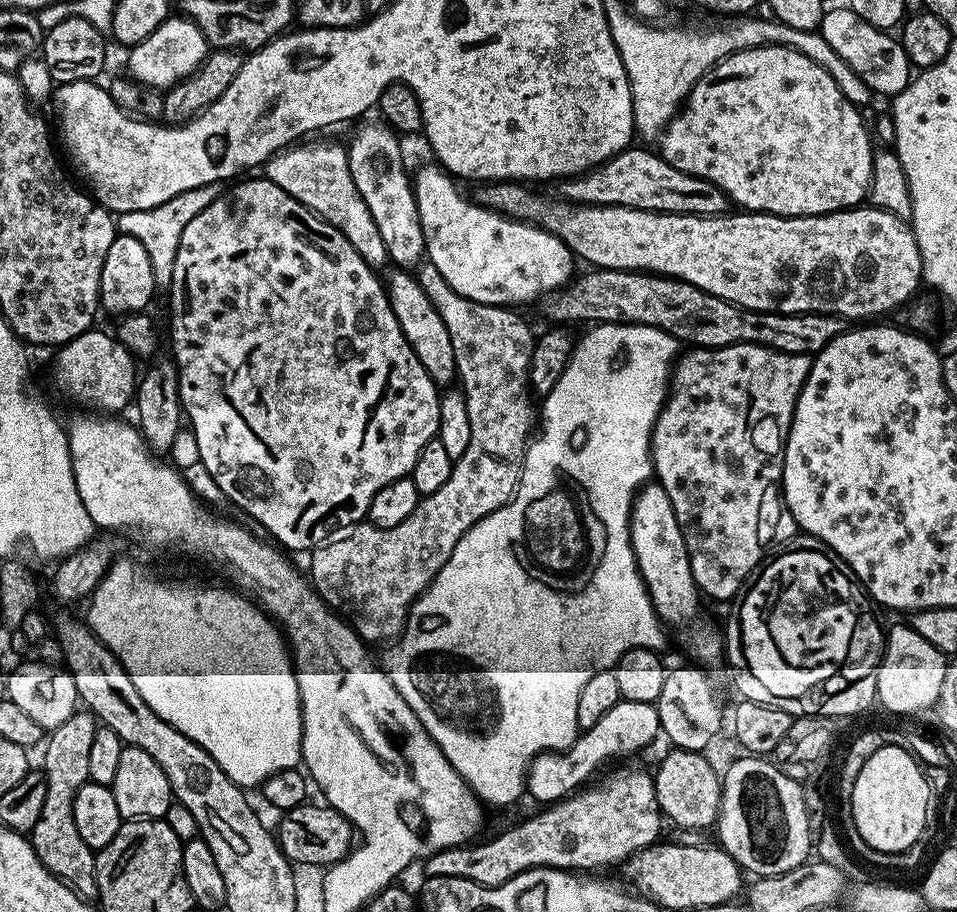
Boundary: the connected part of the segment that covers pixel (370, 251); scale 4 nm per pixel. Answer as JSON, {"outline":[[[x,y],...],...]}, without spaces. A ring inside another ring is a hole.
{"outline":[[[320,138],[296,142],[277,152],[264,161],[263,175],[274,182],[274,186],[286,190],[286,194],[321,216],[327,224],[337,228],[370,267],[380,270],[383,264],[389,263],[386,242],[382,242],[382,234],[378,234],[378,226],[366,207],[362,194],[358,194],[358,186],[354,186],[354,177],[350,174],[348,165],[348,149],[343,143],[316,139]],[[308,142],[309,144],[304,144]]]}

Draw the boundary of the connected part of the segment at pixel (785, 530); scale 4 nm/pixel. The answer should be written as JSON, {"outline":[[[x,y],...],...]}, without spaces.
{"outline":[[[735,344],[725,348],[693,347],[688,353],[675,361],[670,373],[670,387],[663,408],[652,427],[652,471],[655,479],[670,494],[670,502],[674,506],[674,514],[678,518],[678,526],[682,530],[682,538],[686,542],[686,550],[690,558],[690,570],[694,574],[696,587],[705,597],[713,596],[716,600],[728,600],[739,593],[749,579],[748,572],[755,573],[765,559],[777,546],[797,535],[796,519],[792,511],[784,505],[784,447],[788,441],[788,431],[794,418],[796,403],[800,397],[802,386],[812,368],[812,360],[807,356],[786,354],[773,348],[765,348],[763,344]]]}

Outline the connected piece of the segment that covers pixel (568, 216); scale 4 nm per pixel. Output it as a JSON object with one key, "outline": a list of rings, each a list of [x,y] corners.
{"outline":[[[514,180],[484,182],[474,193],[476,203],[532,224],[557,236],[572,252],[597,268],[624,268],[627,272],[646,272],[671,276],[698,286],[723,300],[729,300],[759,312],[833,312],[848,322],[864,322],[867,316],[903,309],[917,295],[922,284],[924,263],[918,250],[916,235],[907,219],[881,208],[857,206],[825,216],[771,216],[768,212],[741,211],[740,216],[679,216],[677,212],[647,212],[626,206],[594,206],[572,204],[563,198],[551,200],[530,192]]]}

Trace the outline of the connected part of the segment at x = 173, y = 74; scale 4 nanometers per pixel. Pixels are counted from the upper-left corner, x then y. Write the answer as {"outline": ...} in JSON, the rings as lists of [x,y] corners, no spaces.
{"outline":[[[172,14],[162,22],[162,26],[158,26],[158,30],[154,30],[154,34],[150,34],[150,38],[131,45],[129,52],[132,53],[128,56],[127,71],[131,79],[139,84],[167,90],[195,72],[209,51],[210,45],[202,30],[198,30],[198,26],[194,26],[194,22],[190,22],[185,16]]]}

